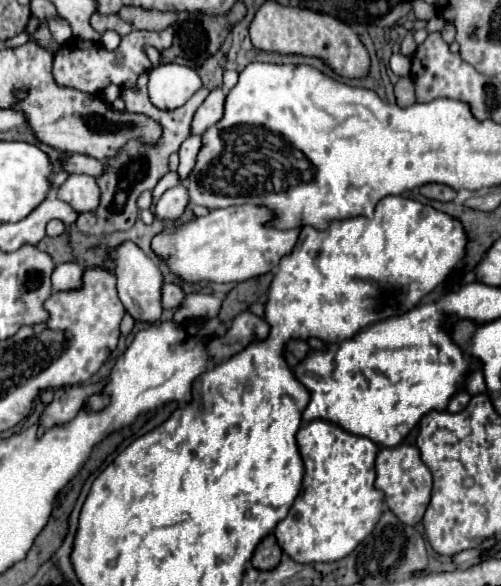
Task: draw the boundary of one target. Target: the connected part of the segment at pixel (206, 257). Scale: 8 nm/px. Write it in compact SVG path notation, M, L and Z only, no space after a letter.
M228 206L212 210L206 216L194 218L186 224L162 230L152 238L152 252L186 284L198 282L244 282L254 276L262 276L278 266L280 258L292 252L292 244L298 240L300 228L274 230L264 224L272 218L266 208L260 206Z

